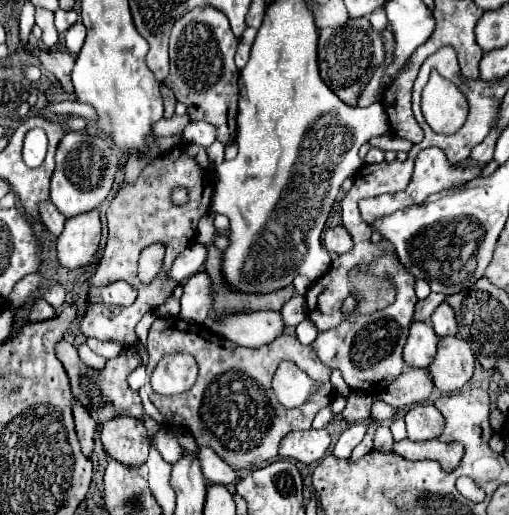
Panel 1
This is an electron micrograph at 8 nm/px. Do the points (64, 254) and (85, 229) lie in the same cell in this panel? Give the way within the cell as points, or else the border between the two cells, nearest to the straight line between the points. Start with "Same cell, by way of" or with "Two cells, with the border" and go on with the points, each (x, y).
Same cell, by way of (77, 244)

